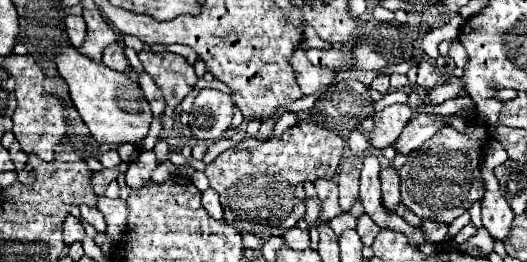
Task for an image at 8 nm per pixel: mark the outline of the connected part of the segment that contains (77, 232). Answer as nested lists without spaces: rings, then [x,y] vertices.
[[[67,215],[65,223],[63,223],[63,237],[65,237],[65,243],[71,245],[75,241],[85,241],[85,229],[83,229],[83,223],[73,217],[73,215]]]

